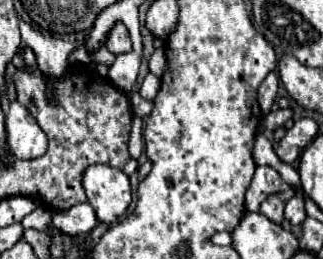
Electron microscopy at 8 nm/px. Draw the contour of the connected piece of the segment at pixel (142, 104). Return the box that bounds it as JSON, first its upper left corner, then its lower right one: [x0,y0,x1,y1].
[131,91,154,117]

